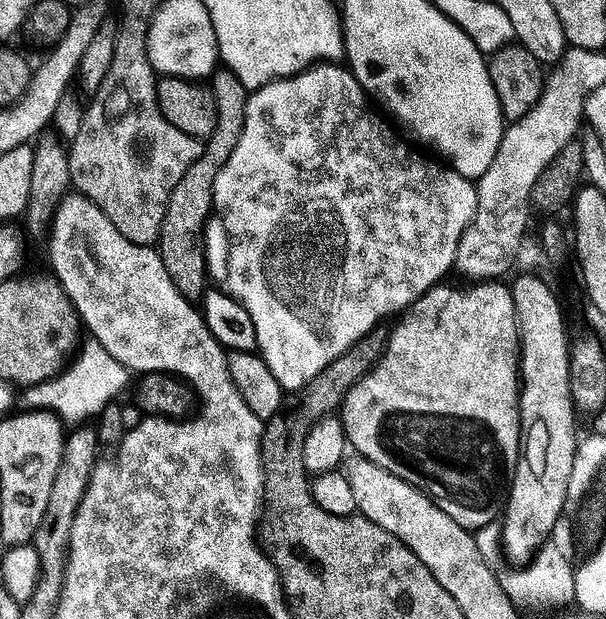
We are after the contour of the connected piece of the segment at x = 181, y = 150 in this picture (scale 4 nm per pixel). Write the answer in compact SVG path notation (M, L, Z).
M120 20L119 25L120 34L110 72L101 91L95 93L91 108L89 106L85 111L80 133L69 147L71 178L73 187L88 200L94 201L128 241L151 247L159 241L174 188L190 170L190 166L194 166L201 158L205 143L182 133L161 112L157 98L158 73L153 70L149 60L148 39L144 36L152 23L140 20L140 28L136 28L132 20Z

